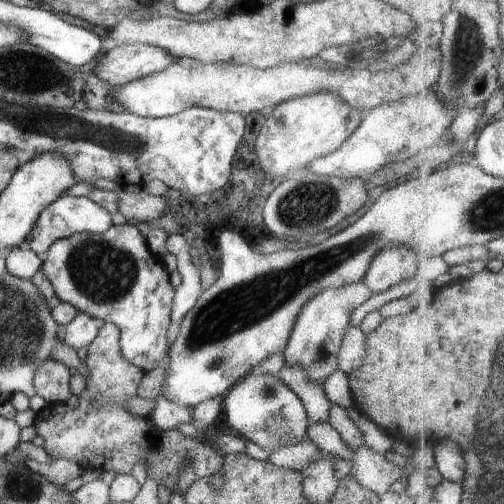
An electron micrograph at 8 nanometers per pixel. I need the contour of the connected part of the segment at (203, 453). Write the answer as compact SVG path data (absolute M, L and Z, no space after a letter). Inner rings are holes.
M103 323L97 336L88 344L87 354L82 363L88 373L84 376L86 389L83 394L77 396L77 405L70 408L66 403L48 404L43 410L35 413L33 425L37 429L37 434L44 437L44 449L51 460L63 458L75 462L82 469L111 470L115 474L130 474L134 465L141 464L145 466L147 479L155 480L156 483L161 482L175 494L185 494L185 490L195 480L207 478L218 472L222 465L222 455L202 438L183 436L177 430L177 426L169 430L159 430L150 417L131 416L123 408L127 398L137 397L136 390L144 372L121 356L120 343L119 329L114 324ZM185 456L189 456L187 468L183 468Z

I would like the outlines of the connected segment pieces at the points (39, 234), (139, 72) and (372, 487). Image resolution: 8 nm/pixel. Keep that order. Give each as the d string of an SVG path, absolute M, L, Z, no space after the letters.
M61 195L41 210L41 214L37 216L37 220L35 220L35 224L33 224L33 228L27 234L24 242L31 249L31 252L41 254L56 240L67 238L67 236L78 232L100 233L107 230L111 225L111 214L105 212L105 208L101 208L92 200L87 197Z
M148 44L109 45L93 68L93 74L111 86L122 86L151 72L159 72L177 60L163 48Z
M361 440L351 460L350 476L363 489L381 496L391 484L405 474L398 466L389 464L382 454L365 446Z

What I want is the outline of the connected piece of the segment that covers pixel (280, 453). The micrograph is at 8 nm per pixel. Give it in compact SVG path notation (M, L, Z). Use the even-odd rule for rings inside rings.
M301 441L291 446L282 446L273 452L269 452L270 462L277 464L281 468L293 469L301 472L309 462L317 460L319 456L325 456L325 453L315 444L308 441Z

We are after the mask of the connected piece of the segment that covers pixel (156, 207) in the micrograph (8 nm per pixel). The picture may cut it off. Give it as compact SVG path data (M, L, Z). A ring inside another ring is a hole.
M140 187L119 191L117 209L125 220L149 222L163 216L166 208L163 196L149 196Z

